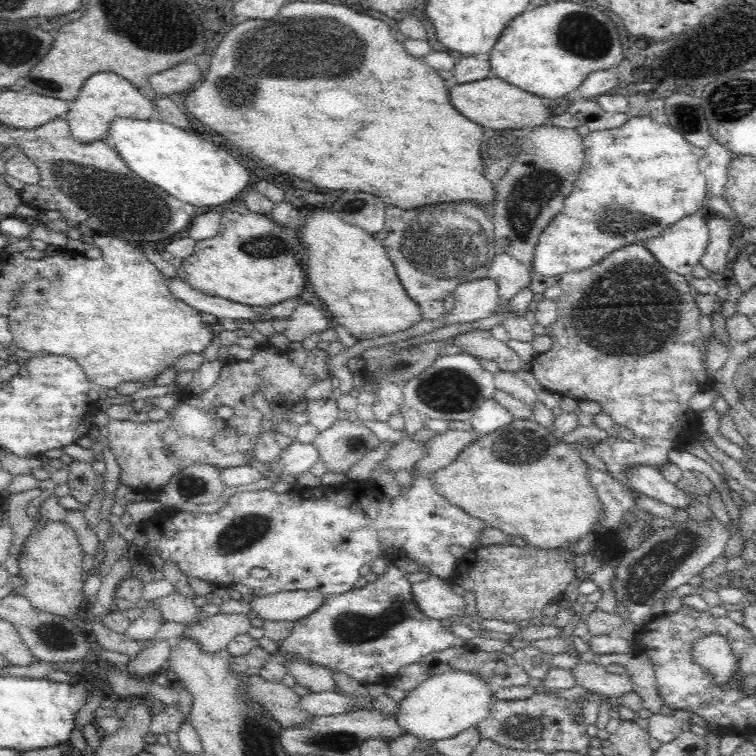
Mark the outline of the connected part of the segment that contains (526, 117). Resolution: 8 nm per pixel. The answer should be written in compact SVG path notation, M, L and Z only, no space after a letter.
M494 76L450 86L448 94L450 94L450 103L457 111L460 111L460 114L480 126L494 130L531 129L535 126L546 125L556 113L552 102L516 86L508 86L508 82Z

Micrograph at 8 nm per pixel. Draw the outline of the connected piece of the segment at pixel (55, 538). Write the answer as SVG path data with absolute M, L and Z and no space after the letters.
M41 514L37 515L31 533L17 558L19 574L26 578L26 584L14 588L13 592L28 598L38 610L74 620L78 606L84 598L82 584L86 575L82 569L83 555L83 548L72 527L66 522L47 520Z

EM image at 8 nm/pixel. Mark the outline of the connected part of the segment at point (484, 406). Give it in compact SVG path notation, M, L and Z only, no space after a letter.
M484 400L474 416L471 416L471 426L481 435L494 432L513 421L513 416L497 400Z

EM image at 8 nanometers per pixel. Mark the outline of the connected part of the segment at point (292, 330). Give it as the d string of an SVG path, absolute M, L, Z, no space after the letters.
M302 301L290 316L287 316L287 328L282 332L289 341L300 342L314 332L326 331L332 327L328 313L313 302Z

